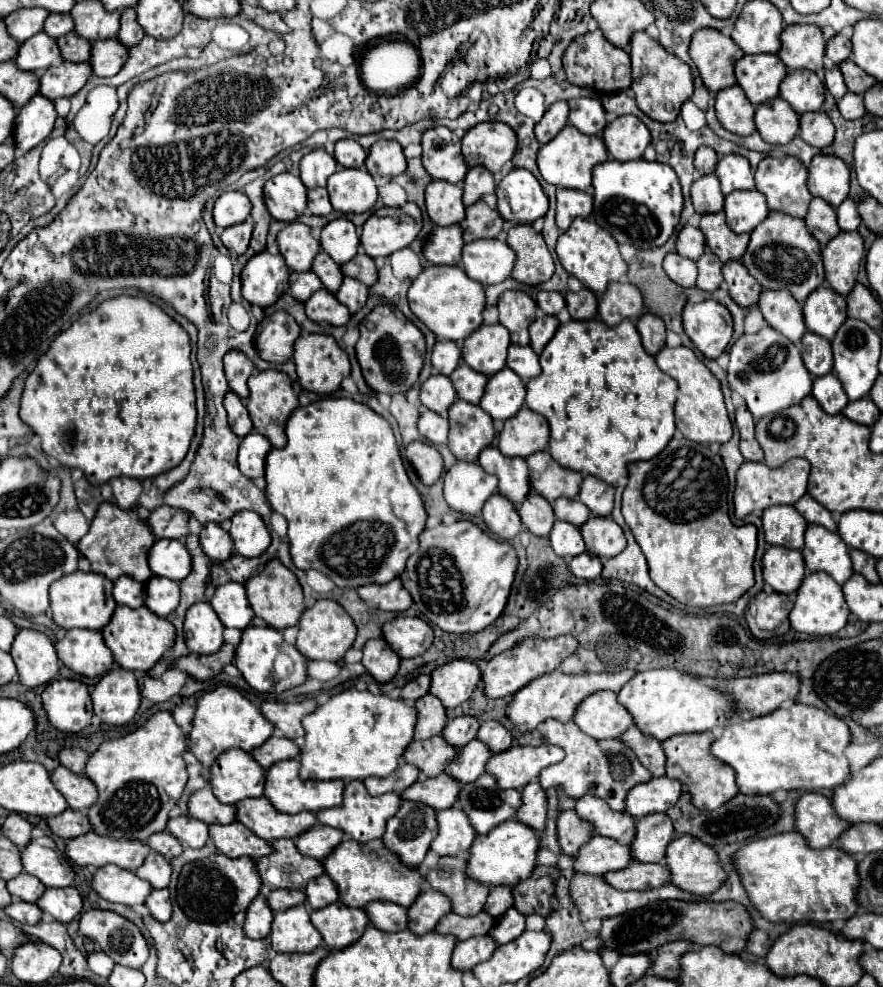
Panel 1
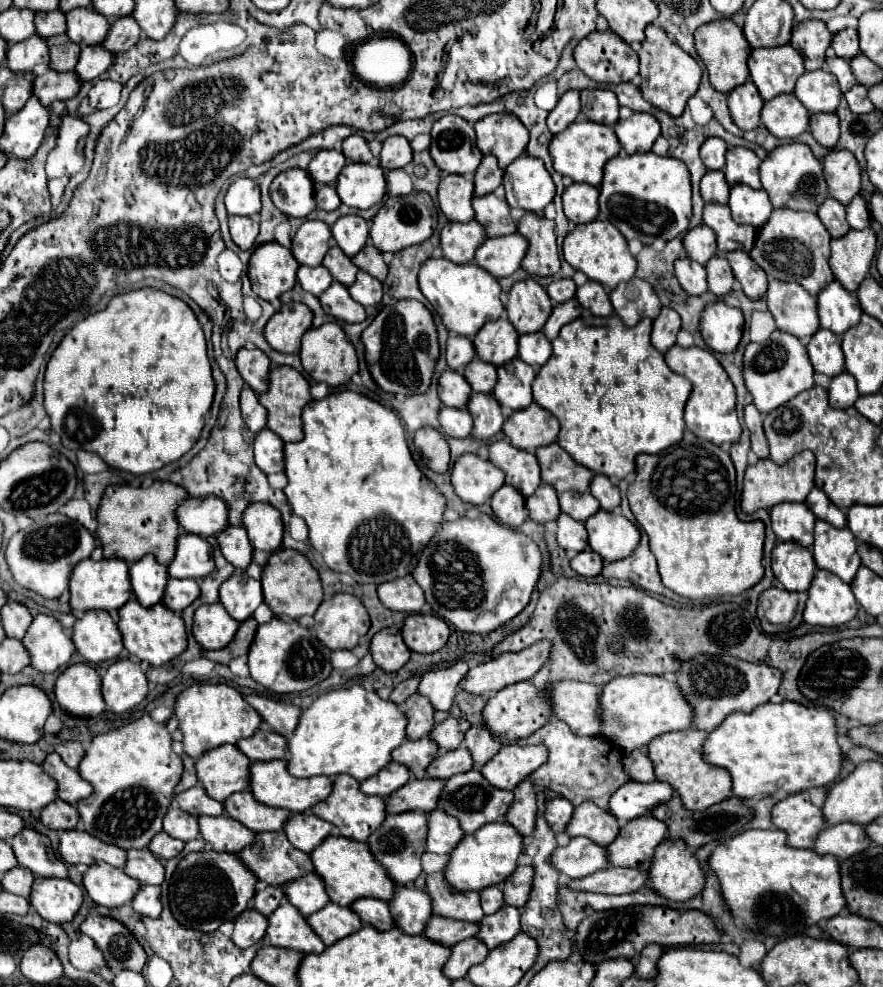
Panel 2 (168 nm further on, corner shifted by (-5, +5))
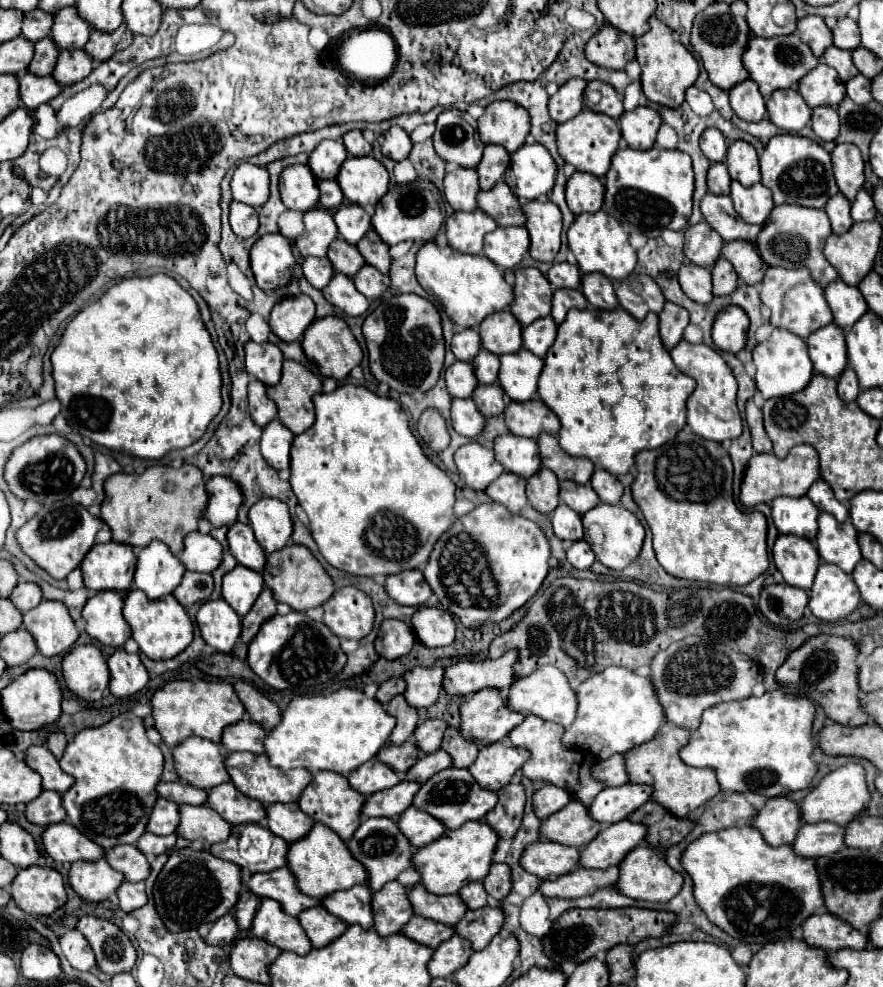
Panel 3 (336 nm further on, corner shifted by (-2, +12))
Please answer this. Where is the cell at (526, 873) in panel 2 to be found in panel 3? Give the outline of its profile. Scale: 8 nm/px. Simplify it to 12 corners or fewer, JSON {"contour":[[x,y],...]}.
{"contour":[[494,863],[482,881],[486,893],[500,901],[510,893],[510,869]]}

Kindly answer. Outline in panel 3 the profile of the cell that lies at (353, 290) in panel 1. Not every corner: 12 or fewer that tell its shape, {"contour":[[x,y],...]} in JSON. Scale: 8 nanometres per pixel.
{"contour":[[372,265],[352,277],[356,289],[378,299],[390,287],[390,277]]}

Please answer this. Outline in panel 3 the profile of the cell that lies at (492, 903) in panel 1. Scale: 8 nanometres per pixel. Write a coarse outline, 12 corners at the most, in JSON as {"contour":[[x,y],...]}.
{"contour":[[480,881],[464,885],[458,895],[468,909],[488,899]]}

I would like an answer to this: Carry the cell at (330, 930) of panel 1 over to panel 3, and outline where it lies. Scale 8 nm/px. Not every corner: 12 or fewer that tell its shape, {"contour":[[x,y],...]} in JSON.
{"contour":[[324,907],[298,915],[312,947],[340,937],[346,923]]}

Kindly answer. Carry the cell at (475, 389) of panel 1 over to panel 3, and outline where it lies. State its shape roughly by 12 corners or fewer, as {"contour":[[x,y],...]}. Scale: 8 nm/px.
{"contour":[[480,349],[472,361],[480,383],[498,379],[500,357]]}

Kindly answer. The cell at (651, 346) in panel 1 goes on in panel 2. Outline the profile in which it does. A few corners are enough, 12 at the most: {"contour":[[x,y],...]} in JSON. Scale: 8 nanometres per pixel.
{"contour":[[661,308],[653,320],[651,342],[659,352],[675,344],[681,318]]}

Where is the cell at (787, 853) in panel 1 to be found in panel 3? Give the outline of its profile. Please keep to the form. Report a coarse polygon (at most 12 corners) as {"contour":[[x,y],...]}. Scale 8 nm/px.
{"contour":[[754,827],[680,863],[710,923],[748,945],[824,909],[816,863]]}

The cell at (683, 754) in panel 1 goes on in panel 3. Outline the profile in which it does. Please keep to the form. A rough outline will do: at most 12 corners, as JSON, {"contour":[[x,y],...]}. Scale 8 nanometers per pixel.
{"contour":[[664,723],[624,755],[628,781],[676,817],[720,791],[712,769],[678,753],[688,729]]}

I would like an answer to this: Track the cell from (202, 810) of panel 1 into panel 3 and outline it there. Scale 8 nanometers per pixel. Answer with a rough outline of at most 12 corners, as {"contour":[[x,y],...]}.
{"contour":[[184,781],[158,783],[158,795],[182,805],[204,805],[208,793]]}

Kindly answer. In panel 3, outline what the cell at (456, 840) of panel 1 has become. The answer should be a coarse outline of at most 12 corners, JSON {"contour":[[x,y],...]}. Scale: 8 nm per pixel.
{"contour":[[408,807],[398,815],[400,833],[424,847],[446,829],[428,813]]}

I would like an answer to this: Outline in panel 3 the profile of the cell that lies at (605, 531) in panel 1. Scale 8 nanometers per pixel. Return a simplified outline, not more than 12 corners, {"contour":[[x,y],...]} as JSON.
{"contour":[[622,505],[582,515],[584,541],[608,569],[640,555],[644,527]]}

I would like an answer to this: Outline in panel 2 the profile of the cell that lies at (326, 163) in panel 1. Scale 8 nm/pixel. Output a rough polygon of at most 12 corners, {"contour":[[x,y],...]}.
{"contour":[[319,150],[309,162],[315,184],[333,184],[345,166],[337,150]]}

